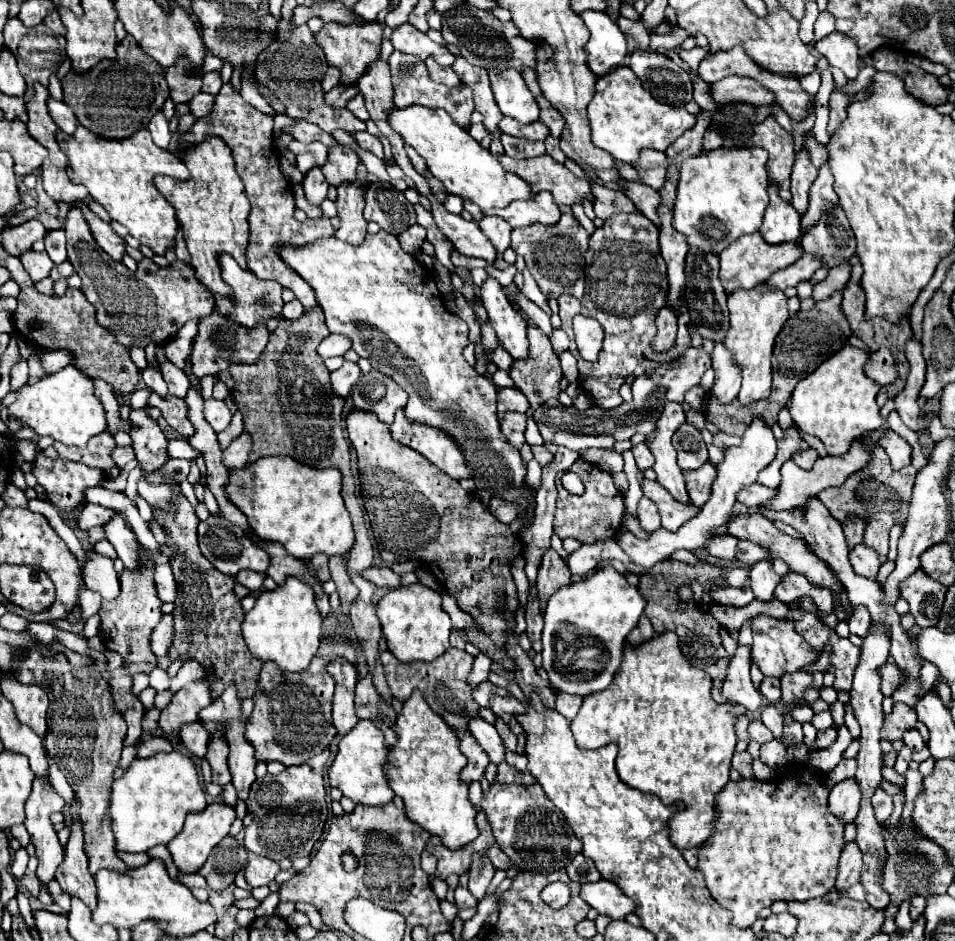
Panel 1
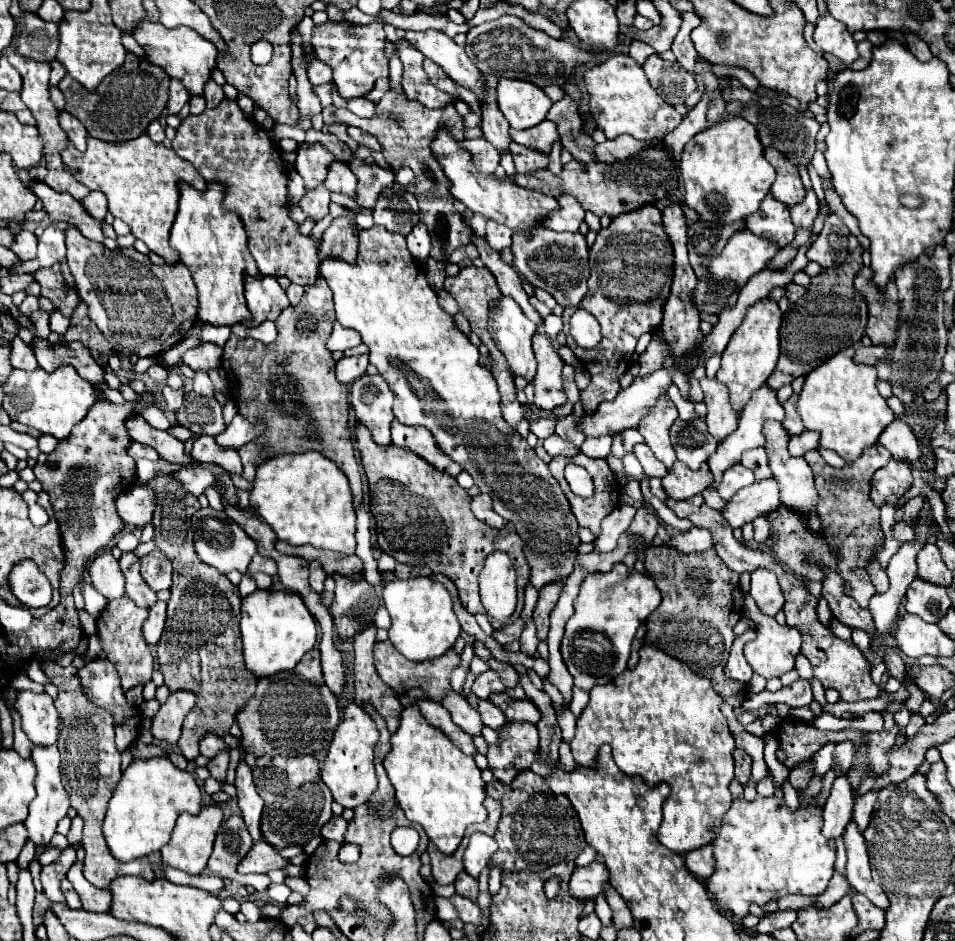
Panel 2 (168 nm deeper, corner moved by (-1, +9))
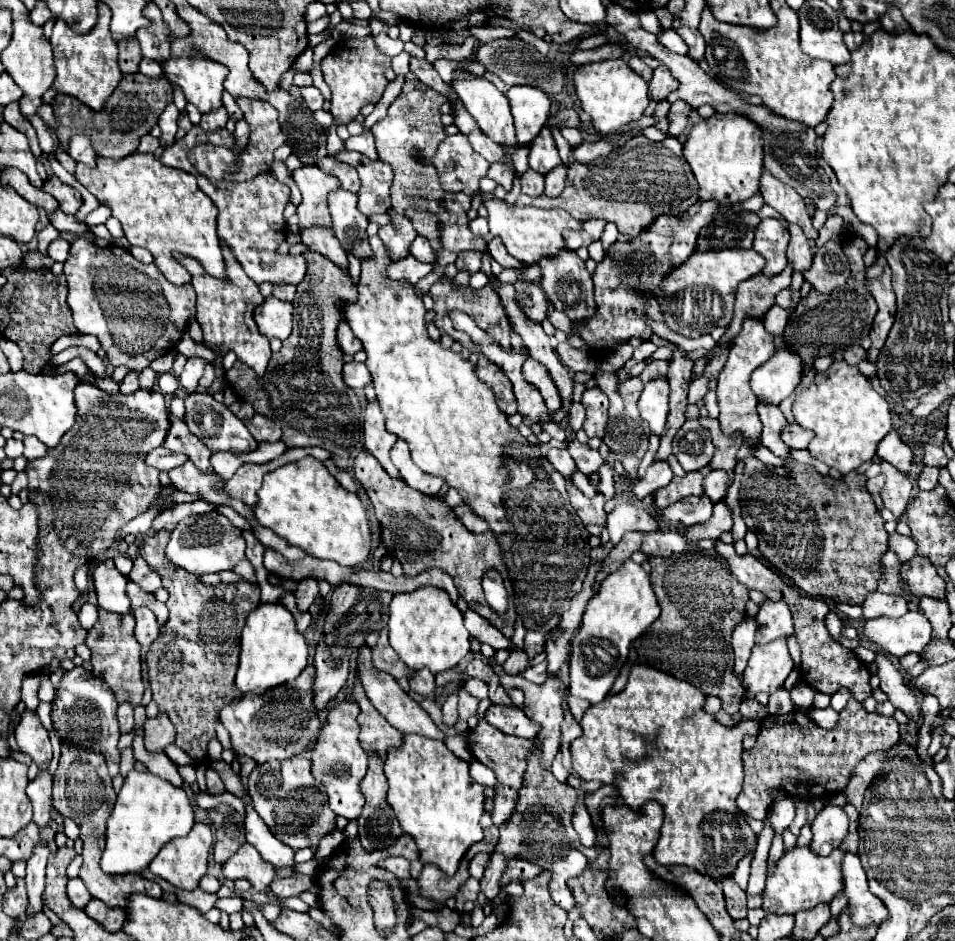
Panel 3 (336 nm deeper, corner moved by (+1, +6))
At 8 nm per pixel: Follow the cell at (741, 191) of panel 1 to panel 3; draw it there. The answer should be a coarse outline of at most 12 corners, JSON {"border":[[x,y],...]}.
{"border":[[738,114],[696,124],[684,158],[698,200],[760,192],[760,128]]}

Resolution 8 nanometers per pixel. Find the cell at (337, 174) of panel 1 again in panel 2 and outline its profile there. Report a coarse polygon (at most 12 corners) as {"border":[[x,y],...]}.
{"border":[[332,163],[328,191],[356,197],[356,177],[344,163]]}

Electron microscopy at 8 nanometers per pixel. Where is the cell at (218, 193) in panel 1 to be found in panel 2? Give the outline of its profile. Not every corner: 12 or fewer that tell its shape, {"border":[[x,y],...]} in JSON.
{"border":[[180,185],[170,247],[198,287],[198,319],[252,321],[262,277],[224,187]]}

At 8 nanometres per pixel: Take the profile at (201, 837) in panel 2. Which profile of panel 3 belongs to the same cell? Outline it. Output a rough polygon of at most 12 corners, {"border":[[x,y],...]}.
{"border":[[196,822],[168,842],[150,870],[194,890],[208,868],[212,826]]}

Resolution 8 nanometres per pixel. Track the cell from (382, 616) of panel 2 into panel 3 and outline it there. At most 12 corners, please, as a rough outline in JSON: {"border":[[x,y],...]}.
{"border":[[387,627],[372,648],[372,664],[388,672],[404,692],[414,670],[398,658],[388,642]]}

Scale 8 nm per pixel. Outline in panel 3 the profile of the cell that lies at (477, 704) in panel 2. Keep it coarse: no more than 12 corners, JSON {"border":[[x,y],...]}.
{"border":[[464,688],[458,690],[460,718],[478,714],[478,700],[466,694]]}

